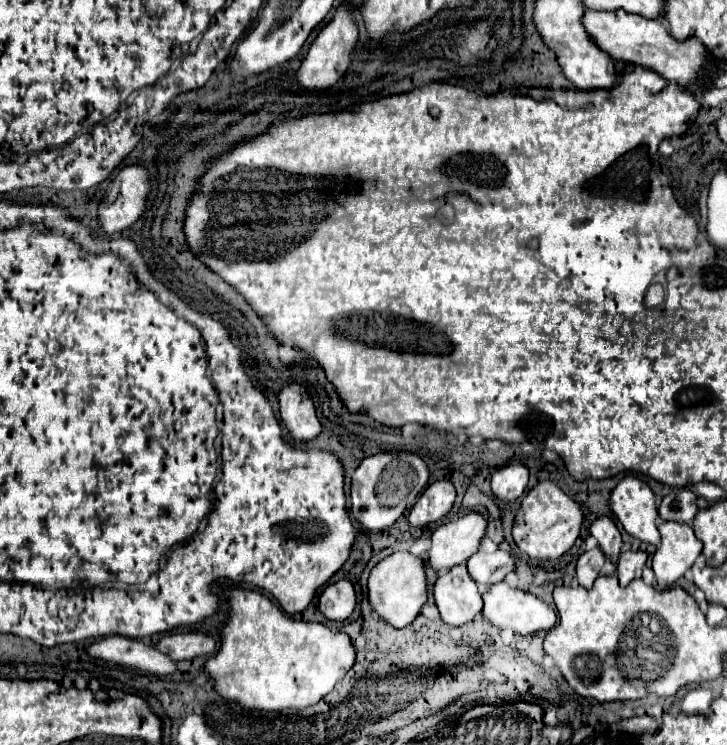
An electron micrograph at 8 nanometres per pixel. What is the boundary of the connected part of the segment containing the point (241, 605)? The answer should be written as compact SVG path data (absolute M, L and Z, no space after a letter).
M234 588L230 590L230 618L222 632L222 646L214 658L206 662L206 672L216 682L220 696L238 702L242 708L280 712L286 708L306 708L324 698L338 680L354 666L356 648L346 632L336 632L318 622L298 622L288 618L268 596Z

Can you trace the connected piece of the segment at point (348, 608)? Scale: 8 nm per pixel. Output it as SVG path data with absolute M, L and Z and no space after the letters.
M350 580L328 586L320 596L320 612L328 620L346 620L356 608L356 590Z

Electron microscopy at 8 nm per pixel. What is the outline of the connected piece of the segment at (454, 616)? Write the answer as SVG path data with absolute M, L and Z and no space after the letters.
M466 564L440 574L434 586L434 598L442 620L452 626L462 626L472 620L470 616L482 612L482 596L478 584L468 574Z

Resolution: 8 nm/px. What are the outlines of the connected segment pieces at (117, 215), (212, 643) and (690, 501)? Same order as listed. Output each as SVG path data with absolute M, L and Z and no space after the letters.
M138 164L122 168L110 182L104 202L98 208L102 232L110 236L132 226L142 216L148 194L148 168Z
M200 632L164 636L156 646L160 648L160 652L170 654L174 660L192 660L216 652L216 640Z
M674 490L666 494L660 502L660 518L662 520L674 520L674 522L692 522L696 516L696 494L692 490Z

